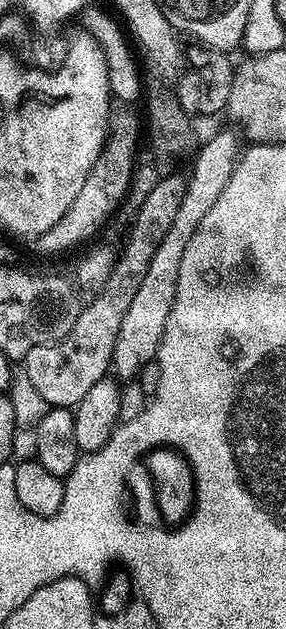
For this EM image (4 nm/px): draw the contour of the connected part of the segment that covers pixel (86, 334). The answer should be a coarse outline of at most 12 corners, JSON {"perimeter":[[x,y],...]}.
{"perimeter":[[185,176],[148,192],[108,283],[24,372],[70,409],[111,372],[120,323],[180,212]]}

